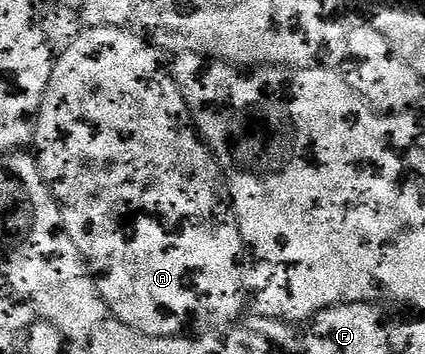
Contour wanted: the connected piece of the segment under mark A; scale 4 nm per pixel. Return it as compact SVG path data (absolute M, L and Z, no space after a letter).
M83 28L77 40L68 49L60 51L51 65L49 86L45 86L39 113L35 115L33 152L41 174L51 185L51 192L59 204L63 228L69 238L73 238L73 246L77 246L87 259L87 267L95 277L97 290L101 290L101 298L105 298L109 310L113 310L125 326L133 326L133 330L141 330L141 334L177 336L186 329L183 328L186 324L207 320L210 316L220 316L223 322L238 321L235 319L243 308L243 292L245 296L245 268L239 265L243 256L245 260L245 245L225 187L223 170L215 159L215 153L204 144L203 137L195 129L185 98L162 58L160 49L150 40L128 28Z

